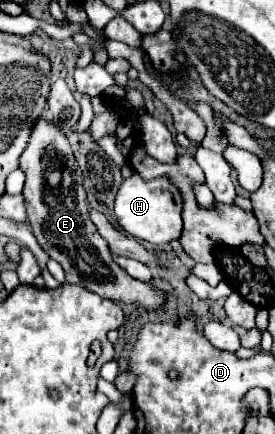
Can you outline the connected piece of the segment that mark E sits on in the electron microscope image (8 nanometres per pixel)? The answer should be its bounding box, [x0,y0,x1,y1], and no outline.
[20,120,164,310]

